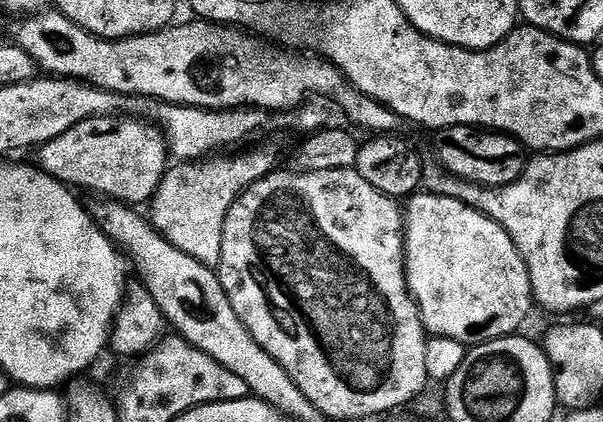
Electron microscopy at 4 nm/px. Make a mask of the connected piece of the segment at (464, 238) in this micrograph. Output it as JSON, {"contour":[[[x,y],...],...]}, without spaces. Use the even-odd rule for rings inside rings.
{"contour":[[[417,192],[407,199],[404,276],[408,280],[409,295],[420,310],[425,331],[437,338],[458,340],[468,348],[515,335],[519,331],[516,329],[527,320],[528,313],[534,310],[530,276],[518,248],[514,248],[514,240],[510,240],[494,219],[478,213],[465,202],[441,194]]]}

